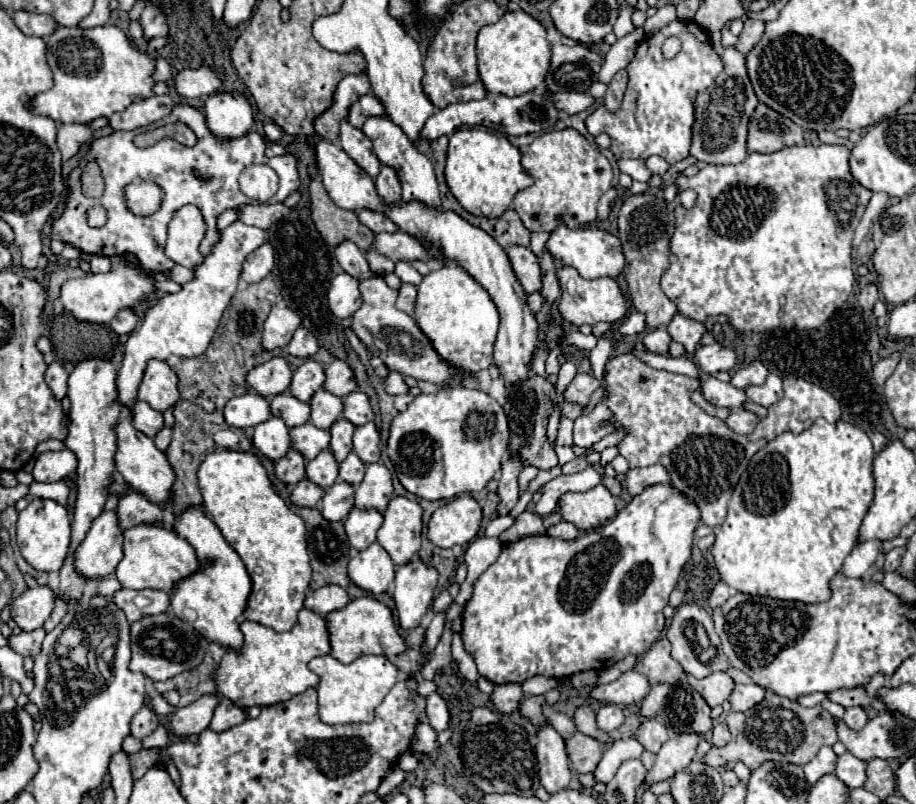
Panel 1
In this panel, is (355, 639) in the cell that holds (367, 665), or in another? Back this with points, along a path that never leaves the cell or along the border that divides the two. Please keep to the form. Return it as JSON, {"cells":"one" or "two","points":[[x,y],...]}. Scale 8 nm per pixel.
{"cells":"two","points":[[330,654],[335,656],[336,660],[340,660],[342,664],[351,664],[354,660],[359,660],[360,656],[369,655],[382,655],[391,659]]}

